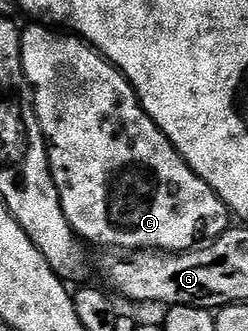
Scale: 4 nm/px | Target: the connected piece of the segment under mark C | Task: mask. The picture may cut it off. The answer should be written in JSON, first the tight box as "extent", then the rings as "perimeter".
{"extent":[20,22,231,252],"perimeter":[[[41,22],[30,24],[33,24],[30,28],[20,29],[21,73],[25,75],[26,85],[31,93],[33,112],[37,115],[37,121],[45,139],[45,147],[49,149],[49,169],[53,175],[55,190],[59,190],[59,202],[63,206],[63,214],[67,214],[67,222],[71,222],[74,232],[81,237],[82,241],[89,243],[90,240],[93,244],[102,244],[105,250],[187,252],[190,248],[204,245],[224,234],[231,224],[228,206],[217,197],[217,191],[208,182],[193,172],[189,163],[177,153],[177,147],[161,133],[161,128],[143,111],[141,103],[137,101],[136,90],[129,85],[129,79],[111,61],[106,60],[92,44],[85,43],[76,35],[62,34]]]}

